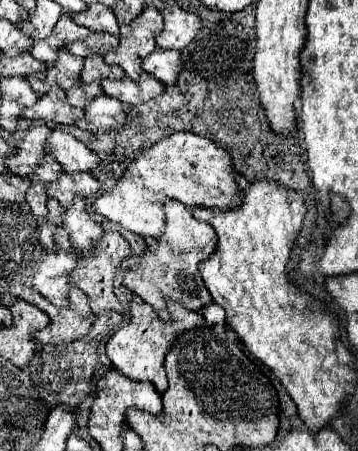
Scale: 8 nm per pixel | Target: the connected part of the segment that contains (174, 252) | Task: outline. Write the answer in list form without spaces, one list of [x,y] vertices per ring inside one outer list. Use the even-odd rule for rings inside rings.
[[[174,199],[164,203],[164,213],[166,213],[164,235],[156,239],[154,245],[146,247],[146,251],[138,257],[136,265],[126,269],[124,285],[150,305],[152,301],[156,303],[160,301],[162,305],[162,299],[172,299],[190,311],[202,309],[204,305],[212,303],[212,297],[202,283],[198,263],[204,261],[204,257],[210,255],[216,247],[214,227],[204,221],[194,219],[190,209]]]

